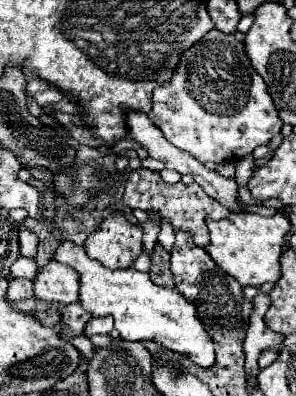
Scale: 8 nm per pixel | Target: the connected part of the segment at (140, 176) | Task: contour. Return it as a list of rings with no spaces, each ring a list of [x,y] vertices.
[[[138,168],[134,172],[130,172],[128,180],[126,180],[126,190],[124,190],[124,198],[122,202],[130,208],[130,210],[136,210],[136,208],[154,208],[162,214],[162,218],[168,218],[174,226],[174,230],[186,230],[194,236],[196,244],[198,246],[206,246],[206,218],[210,216],[215,220],[221,220],[226,218],[230,214],[229,210],[217,203],[196,184],[184,184],[184,182],[178,182],[178,184],[166,184],[160,176],[160,172],[154,172],[154,170],[146,170],[146,168]]]

